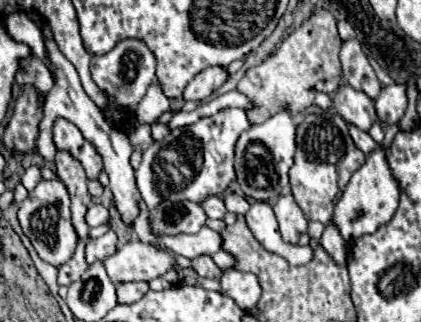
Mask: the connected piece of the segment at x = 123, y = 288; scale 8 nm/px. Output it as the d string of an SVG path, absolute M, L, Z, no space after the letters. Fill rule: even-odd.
M123 282L117 290L117 302L119 304L133 304L141 300L147 294L149 286L145 282Z

